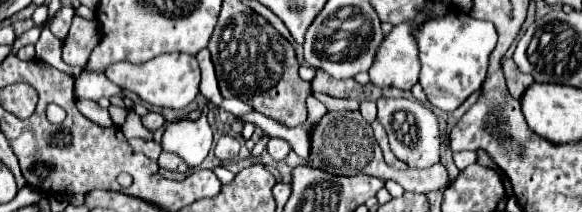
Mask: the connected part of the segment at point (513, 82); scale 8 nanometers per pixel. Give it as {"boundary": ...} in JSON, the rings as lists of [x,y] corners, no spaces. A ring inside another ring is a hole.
{"boundary":[[[509,58],[505,64],[503,64],[503,74],[505,74],[505,80],[507,80],[507,88],[509,88],[509,94],[515,98],[515,100],[521,100],[525,90],[535,82],[531,78],[531,74],[523,74],[519,72],[519,68],[515,66],[515,62]]]}

